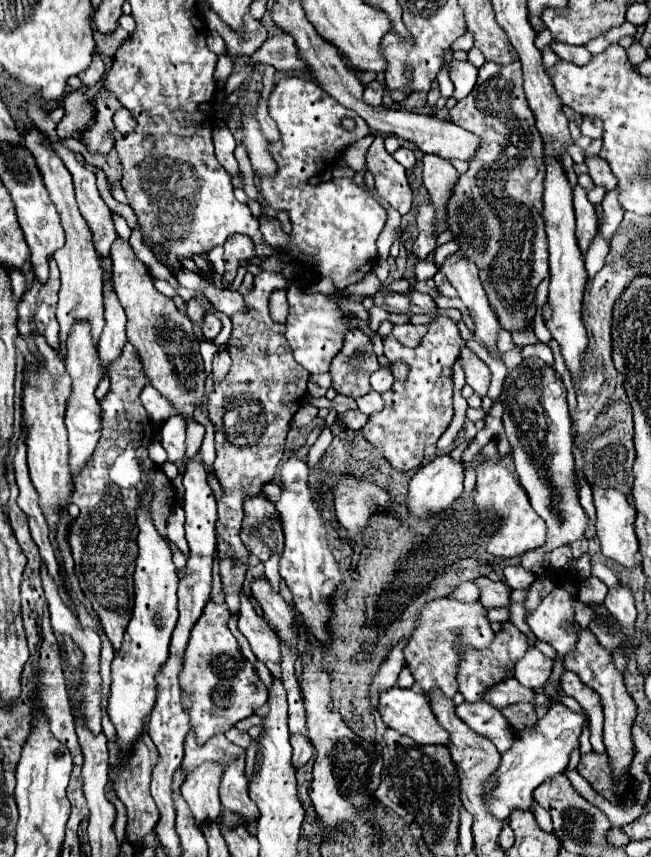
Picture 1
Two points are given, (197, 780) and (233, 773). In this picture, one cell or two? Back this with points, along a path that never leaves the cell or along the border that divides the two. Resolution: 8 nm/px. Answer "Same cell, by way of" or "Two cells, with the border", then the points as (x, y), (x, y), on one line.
Two cells, with the border (187, 774), (192, 773), (192, 771), (196, 767), (199, 767), (203, 762), (219, 763), (223, 767), (223, 775), (219, 786), (219, 796), (223, 810)

